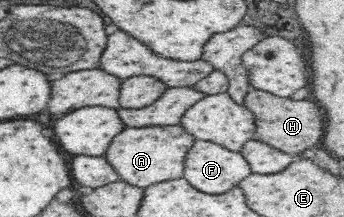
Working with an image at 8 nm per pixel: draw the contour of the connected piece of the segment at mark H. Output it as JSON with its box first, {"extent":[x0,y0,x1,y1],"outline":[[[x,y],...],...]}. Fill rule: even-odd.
{"extent":[246,88,324,158],"outline":[[[252,88],[246,95],[246,105],[255,116],[257,129],[255,139],[262,141],[286,154],[300,158],[305,150],[320,144],[324,136],[324,118],[318,104],[310,100],[282,98],[269,92]]]}

